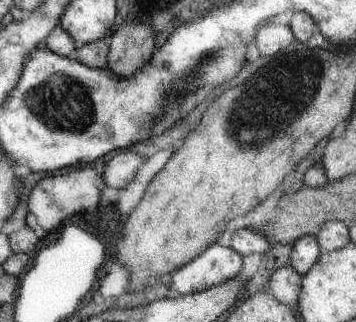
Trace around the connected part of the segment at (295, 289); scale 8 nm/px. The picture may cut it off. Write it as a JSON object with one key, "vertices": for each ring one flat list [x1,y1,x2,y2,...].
{"vertices":[[291,266,277,269,270,277,267,294,279,302,294,306,301,296,302,276,299,276]]}

